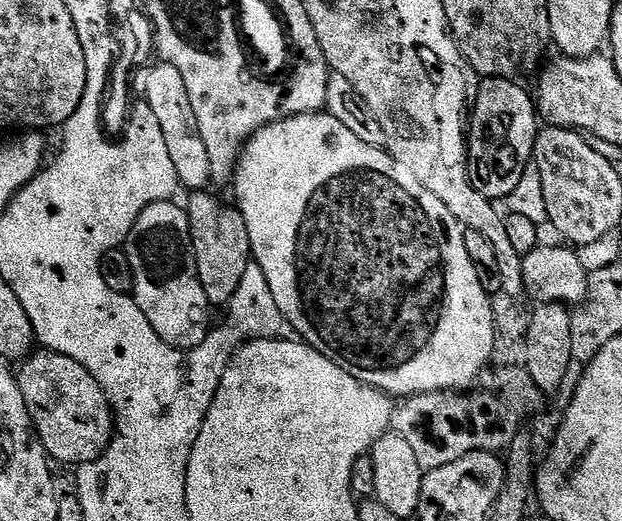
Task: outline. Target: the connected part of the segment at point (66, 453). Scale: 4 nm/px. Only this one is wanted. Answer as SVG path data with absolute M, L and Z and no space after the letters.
M46 350L36 351L34 354L26 357L26 359L22 361L21 367L23 367L23 369L18 369L17 372L21 398L25 400L27 413L33 423L34 435L37 437L38 443L42 444L44 452L47 453L52 461L59 459L63 464L67 462L71 464L83 464L82 466L90 466L94 464L95 461L103 455L115 430L115 417L111 411L111 403L108 402L107 395L103 392L102 383L95 380L93 374L89 374L89 370L85 370L85 366L81 366L81 362L73 362L73 358L65 358L65 354L57 354L56 352L49 352Z

